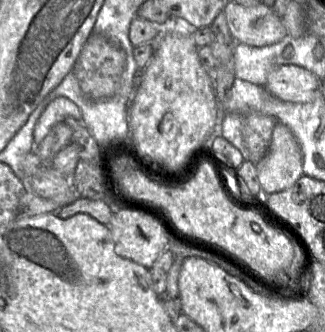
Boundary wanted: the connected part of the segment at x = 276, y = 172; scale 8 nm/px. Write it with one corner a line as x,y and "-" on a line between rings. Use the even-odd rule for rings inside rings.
275,124
269,149
255,165
265,195
288,189
303,176
301,148
286,125

